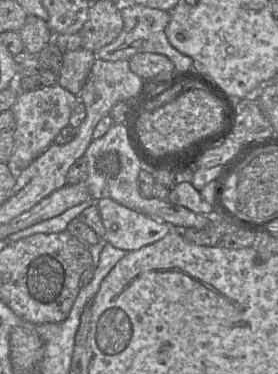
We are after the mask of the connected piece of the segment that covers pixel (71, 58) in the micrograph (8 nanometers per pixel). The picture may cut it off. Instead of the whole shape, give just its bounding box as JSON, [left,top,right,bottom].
[58,47,95,96]

